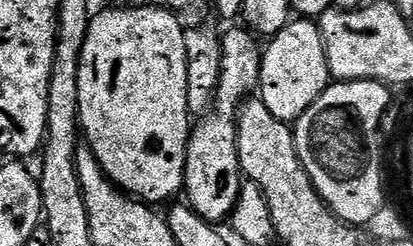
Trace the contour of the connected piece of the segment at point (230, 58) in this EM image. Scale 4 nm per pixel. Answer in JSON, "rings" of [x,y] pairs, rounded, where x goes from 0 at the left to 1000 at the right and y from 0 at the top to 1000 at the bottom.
{"rings":[[[598,110],[562,114],[552,134],[540,134],[533,167],[533,346],[523,358],[523,402],[513,411],[511,443],[472,492],[455,561],[455,622],[450,626],[450,675],[446,679],[443,793],[453,825],[499,898],[533,902],[540,886],[559,882],[564,850],[581,817],[581,764],[586,703],[581,695],[581,630],[571,606],[571,492],[576,443],[591,419],[603,382],[622,370],[630,337],[630,232],[632,183],[620,183],[620,163]]]}

